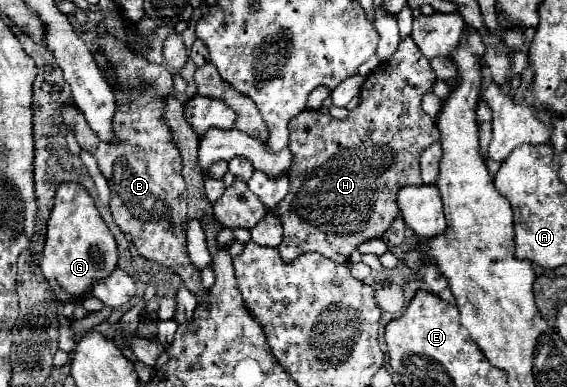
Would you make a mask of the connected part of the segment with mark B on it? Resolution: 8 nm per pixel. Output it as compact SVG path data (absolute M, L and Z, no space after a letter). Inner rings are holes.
M112 35L100 37L100 49L106 53L108 61L116 69L118 83L122 87L120 91L116 91L118 111L114 115L114 133L120 135L120 139L124 143L120 143L118 147L110 147L108 143L102 143L98 139L98 135L94 135L94 131L90 131L90 127L86 127L86 119L76 107L64 107L64 119L66 119L68 127L74 131L80 147L88 149L98 159L98 167L100 167L102 175L108 179L108 185L112 191L110 213L112 213L116 225L132 237L140 255L170 267L176 275L182 277L182 281L186 283L186 289L196 297L198 305L208 305L210 297L208 297L208 289L202 285L200 269L196 269L190 263L188 251L186 251L186 221L188 221L188 217L186 217L186 185L182 179L182 163L178 159L178 149L170 141L170 131L166 131L166 123L162 123L162 119L158 119L158 111L162 111L162 101L158 99L158 95L170 95L172 93L172 75L162 65L148 63L142 55L134 55L128 45L124 45L122 41L118 41ZM142 79L150 79L150 83L154 83L156 87L152 87L152 89L142 87Z

